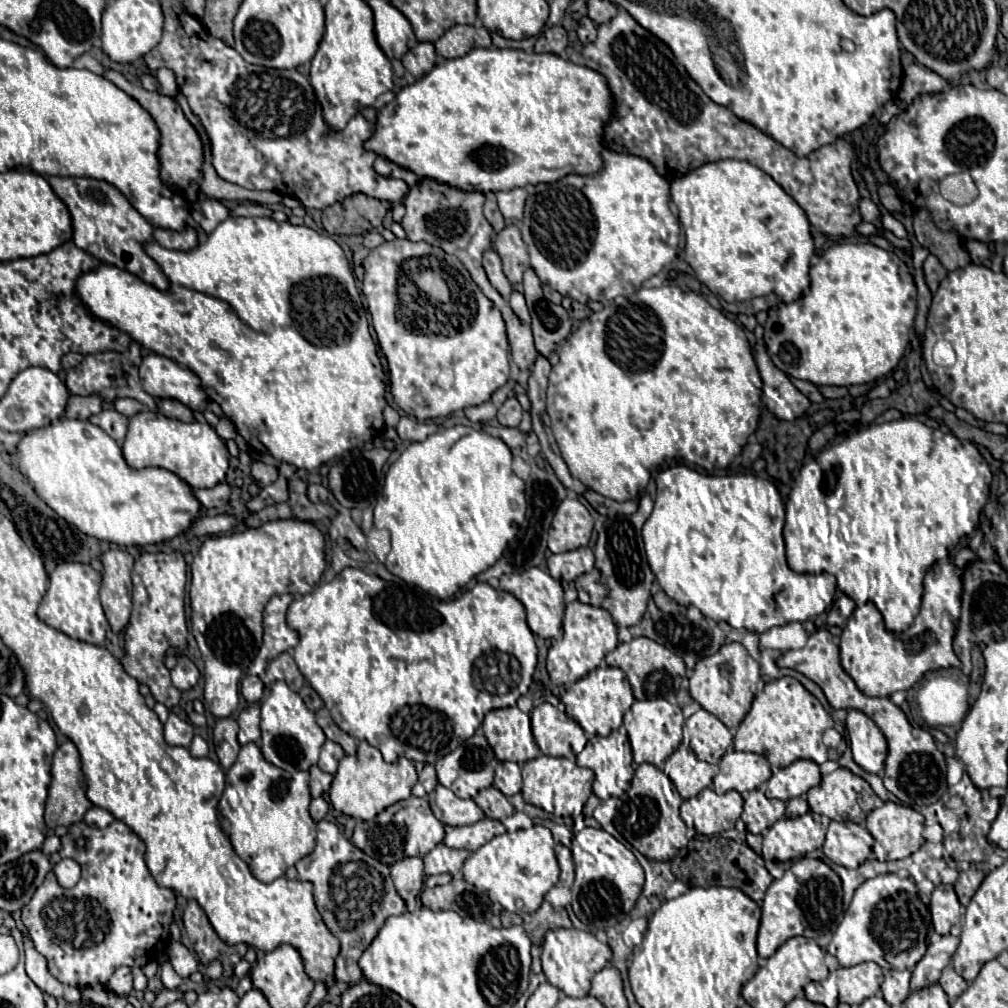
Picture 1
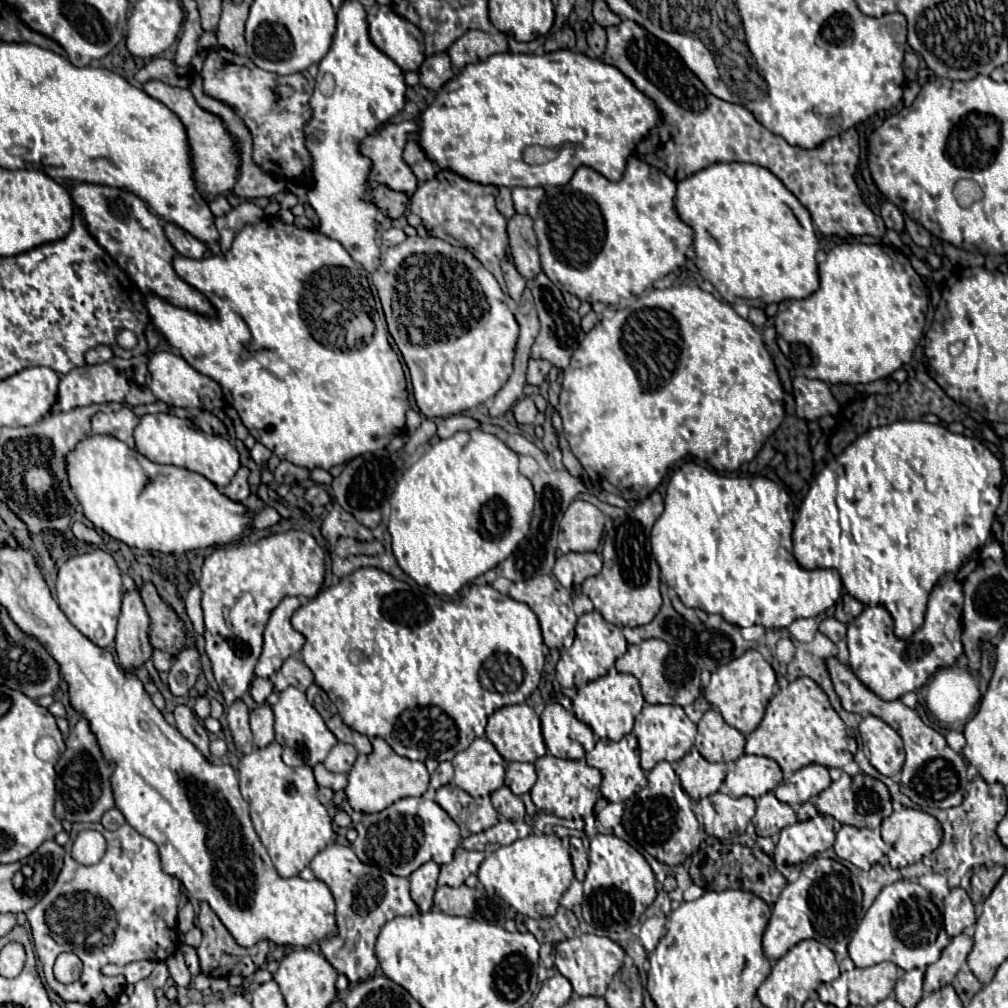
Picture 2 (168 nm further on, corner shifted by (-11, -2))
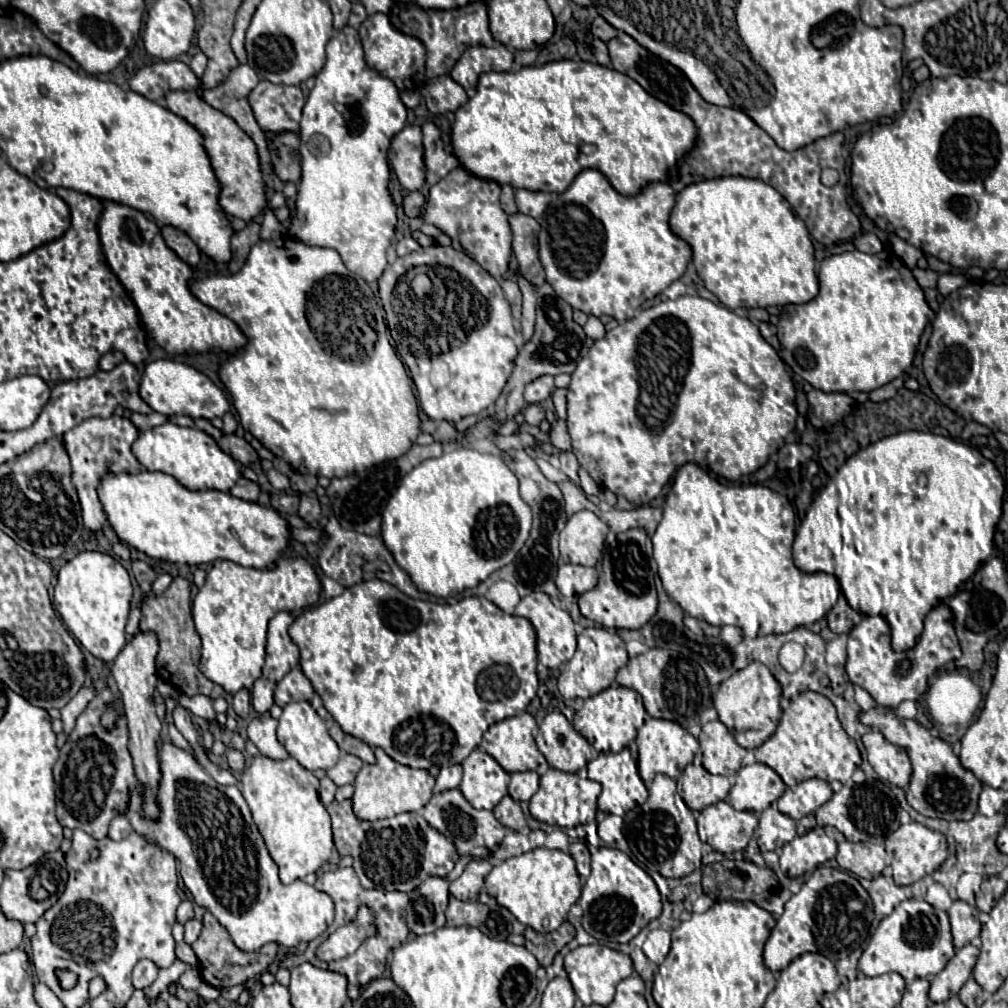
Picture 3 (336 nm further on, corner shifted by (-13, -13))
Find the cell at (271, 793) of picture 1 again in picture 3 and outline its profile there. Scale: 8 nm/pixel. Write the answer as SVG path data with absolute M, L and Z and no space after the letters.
M256 755L254 761L242 773L242 795L252 811L254 823L268 847L270 857L280 869L282 883L294 883L296 879L304 879L308 873L316 873L328 859L334 849L332 829L330 829L330 815L318 797L318 779L298 765L296 759L270 759L264 755Z

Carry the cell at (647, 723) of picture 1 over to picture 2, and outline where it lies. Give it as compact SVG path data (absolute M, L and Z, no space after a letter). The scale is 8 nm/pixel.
M644 704L642 712L636 716L634 722L634 736L638 738L638 752L640 752L640 766L642 770L650 772L660 760L678 762L692 746L696 738L696 724L686 716L680 706L664 706L664 704Z

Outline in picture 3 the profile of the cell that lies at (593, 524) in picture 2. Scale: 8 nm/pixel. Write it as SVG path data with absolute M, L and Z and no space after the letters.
M592 511L574 513L560 533L560 557L564 563L594 567L602 555L606 531L606 523Z

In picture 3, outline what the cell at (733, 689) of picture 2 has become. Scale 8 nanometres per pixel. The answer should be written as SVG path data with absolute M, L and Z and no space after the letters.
M752 661L748 667L736 671L730 679L722 681L716 695L714 707L718 711L720 721L734 735L736 743L744 749L760 747L776 729L780 719L780 683L772 677L772 673L758 661Z

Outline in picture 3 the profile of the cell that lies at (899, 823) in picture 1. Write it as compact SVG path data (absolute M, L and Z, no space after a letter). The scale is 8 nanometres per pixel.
M912 821L908 825L900 825L892 835L888 835L886 851L892 855L890 865L894 869L896 885L910 885L924 875L930 875L946 859L946 837L922 823Z

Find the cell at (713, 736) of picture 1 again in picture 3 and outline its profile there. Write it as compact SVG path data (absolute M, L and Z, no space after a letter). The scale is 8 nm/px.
M710 721L702 727L698 737L702 751L702 765L714 775L736 775L742 767L746 749L736 743L722 721Z

